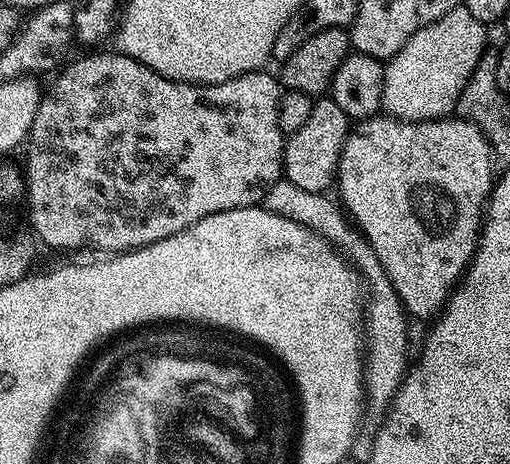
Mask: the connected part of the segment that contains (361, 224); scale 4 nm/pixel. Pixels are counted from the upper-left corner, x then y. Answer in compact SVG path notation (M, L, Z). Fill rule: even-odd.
M372 117L356 122L350 128L345 145L341 149L341 161L337 176L337 191L339 187L337 199L344 212L353 220L354 226L363 232L369 245L373 245L373 253L377 253L393 289L397 289L399 299L403 302L404 311L412 320L434 320L442 311L443 306L447 304L447 298L451 296L451 292L459 286L463 276L467 274L467 266L471 263L471 259L475 256L475 249L479 245L481 224L485 218L485 208L493 186L491 167L493 168L493 156L489 141L483 135L483 130L476 123L470 123L467 119L444 117L423 120L420 123L409 123L390 117Z

